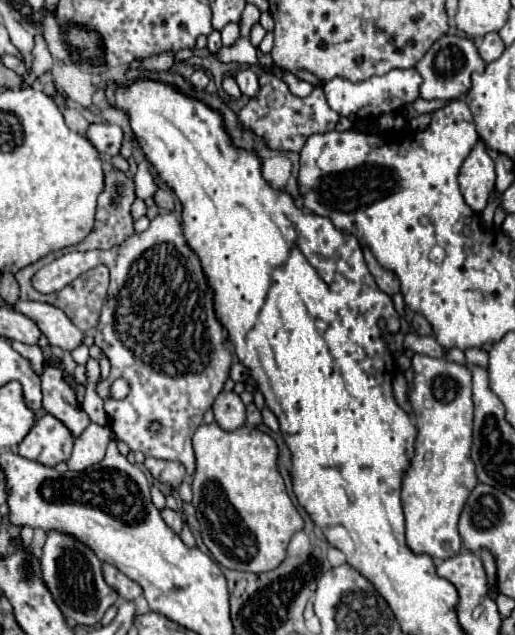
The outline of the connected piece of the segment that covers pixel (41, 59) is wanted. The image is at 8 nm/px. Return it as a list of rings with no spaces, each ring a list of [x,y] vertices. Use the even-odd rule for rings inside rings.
[[[41,30],[35,32],[35,48],[33,48],[33,54],[35,54],[35,60],[33,60],[31,74],[25,76],[25,82],[27,84],[31,84],[37,76],[45,74],[51,68],[51,54],[47,50],[47,44],[45,44],[45,38],[43,38]]]

